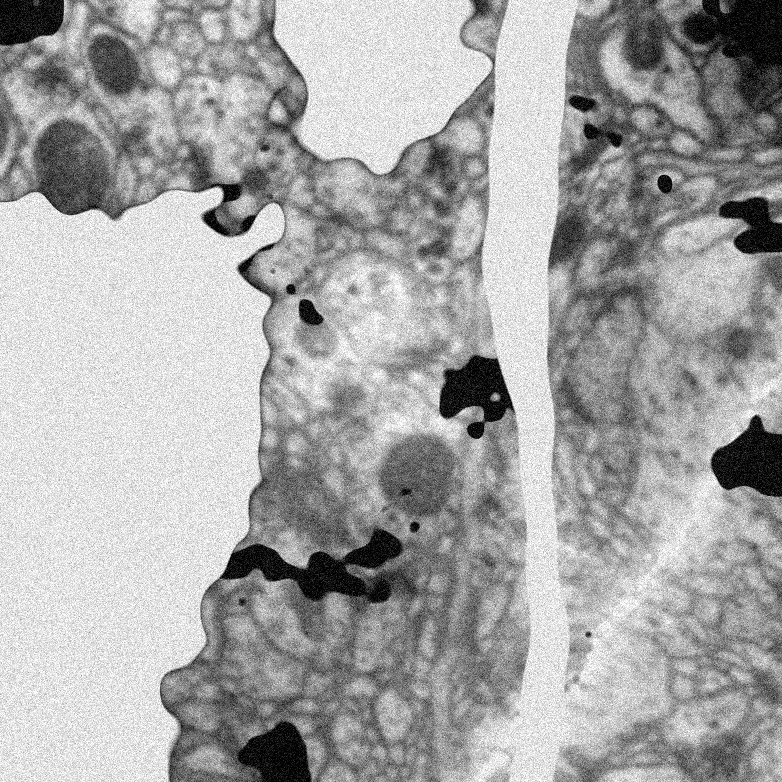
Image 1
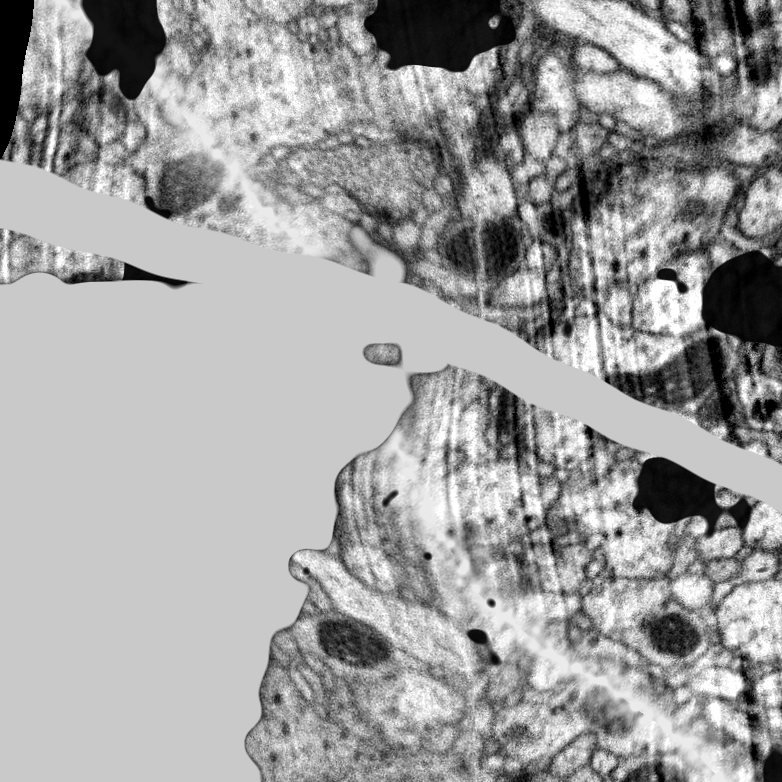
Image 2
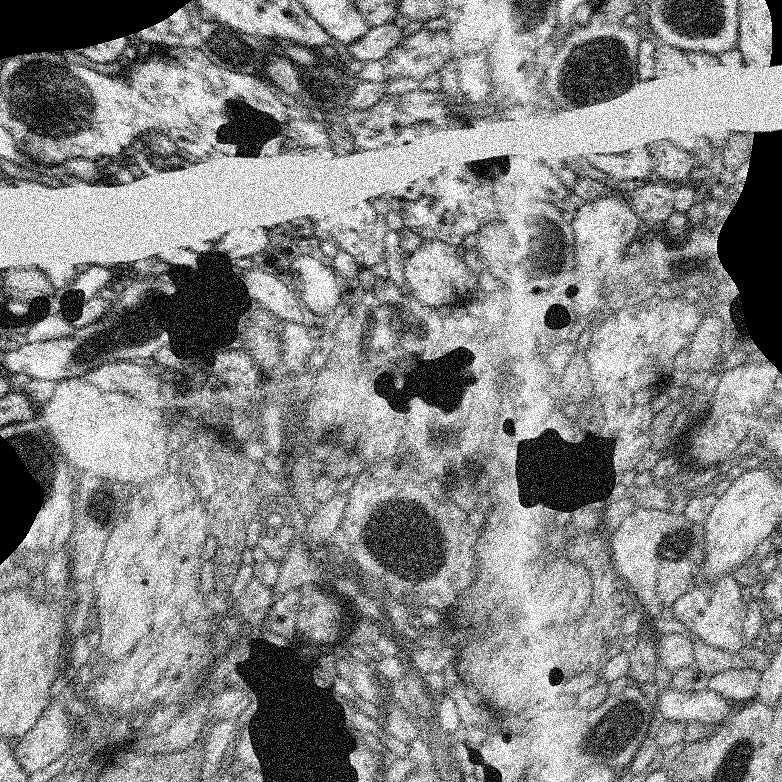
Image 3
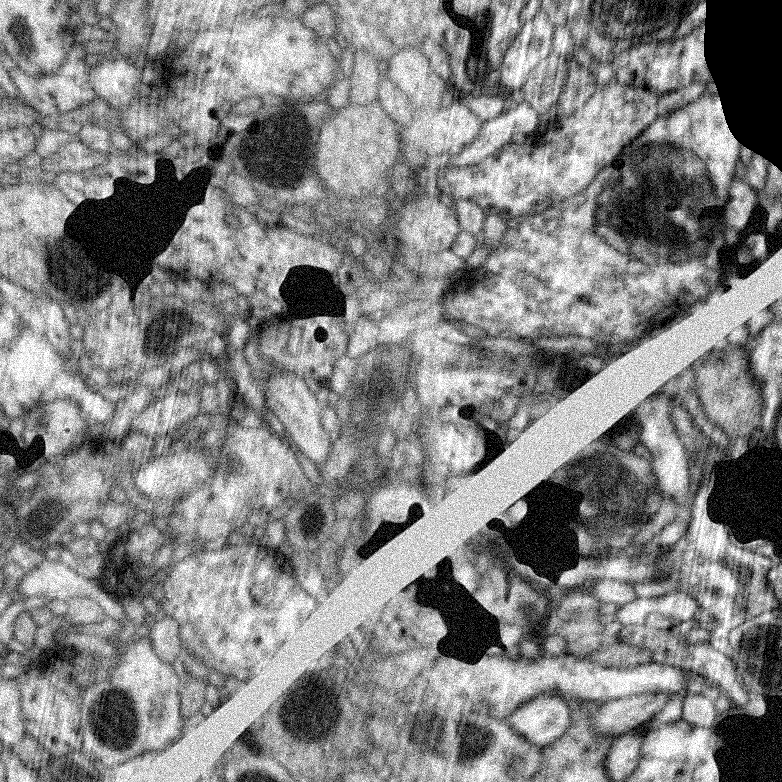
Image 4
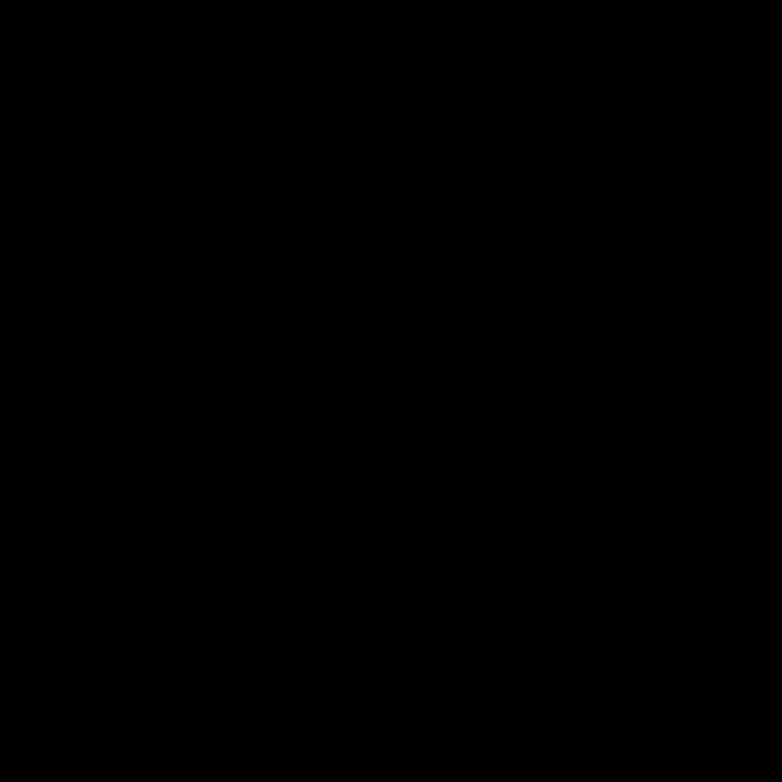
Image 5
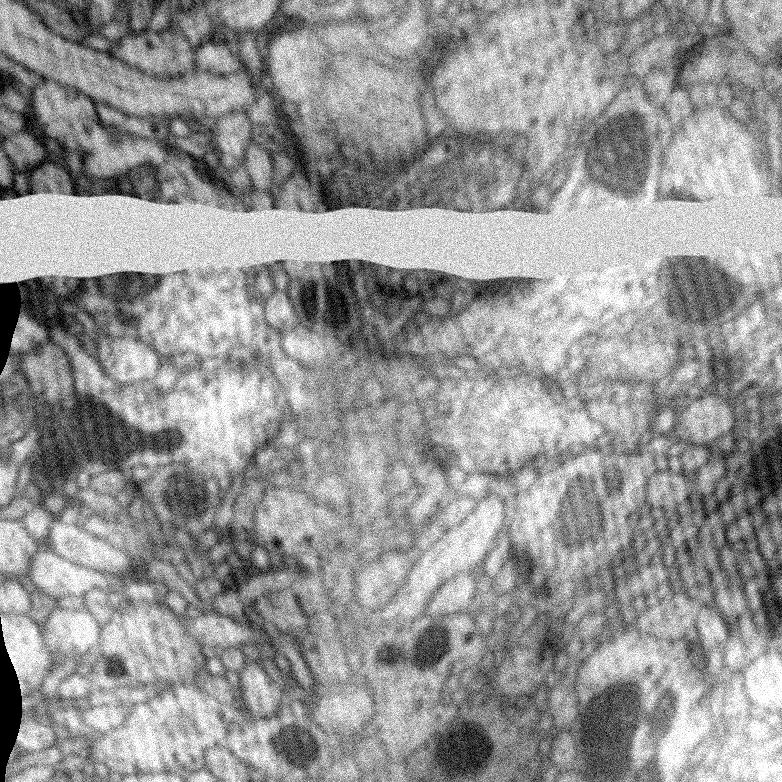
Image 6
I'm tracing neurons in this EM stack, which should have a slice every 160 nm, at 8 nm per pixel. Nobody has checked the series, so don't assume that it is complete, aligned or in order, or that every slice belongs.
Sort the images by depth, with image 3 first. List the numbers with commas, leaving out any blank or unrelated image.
3, 1, 2, 6, 4

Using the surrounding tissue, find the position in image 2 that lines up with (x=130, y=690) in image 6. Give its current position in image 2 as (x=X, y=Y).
(x=650, y=658)

